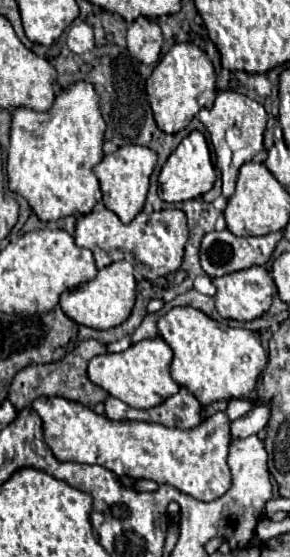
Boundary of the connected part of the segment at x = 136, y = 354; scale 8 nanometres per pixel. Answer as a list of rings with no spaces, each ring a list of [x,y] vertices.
[[[152,338],[132,344],[128,350],[118,354],[94,356],[88,364],[88,376],[96,386],[104,388],[110,396],[120,398],[132,408],[148,410],[162,404],[166,398],[174,396],[180,390],[180,386],[170,376],[170,362],[172,362],[170,346],[162,338]]]

